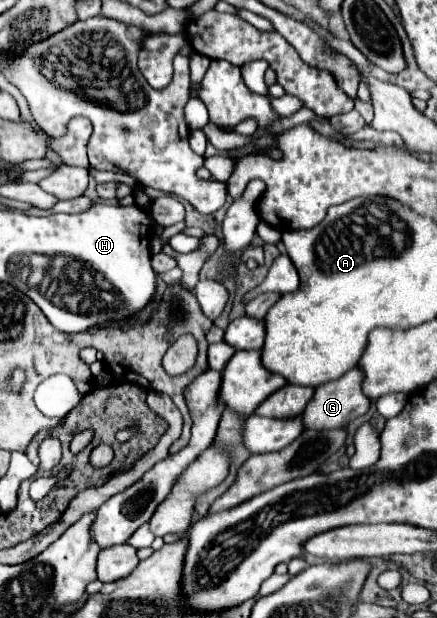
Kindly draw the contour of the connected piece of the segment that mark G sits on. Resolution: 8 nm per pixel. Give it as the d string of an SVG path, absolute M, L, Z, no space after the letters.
M352 368L342 378L332 380L330 384L322 384L316 388L312 400L306 404L306 410L302 412L304 430L334 430L344 428L354 418L366 414L370 408L370 400L362 394L362 372L360 368Z

